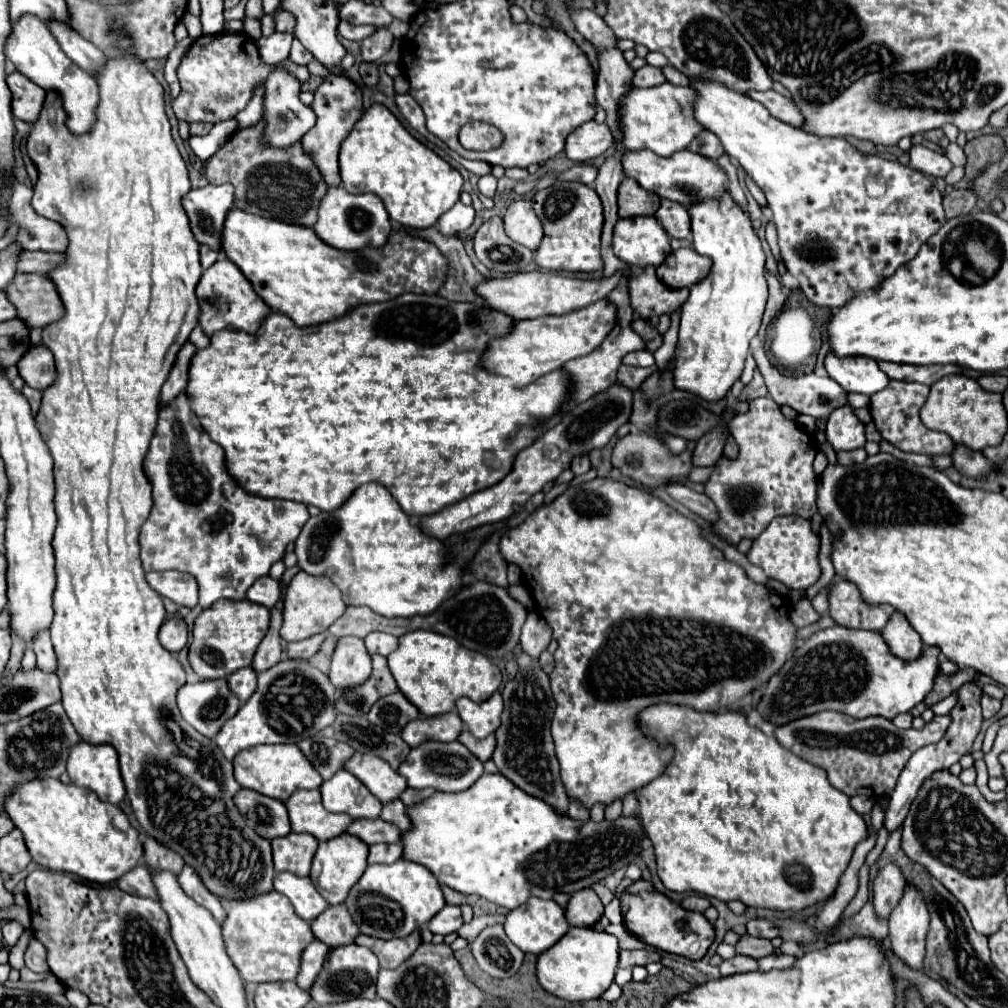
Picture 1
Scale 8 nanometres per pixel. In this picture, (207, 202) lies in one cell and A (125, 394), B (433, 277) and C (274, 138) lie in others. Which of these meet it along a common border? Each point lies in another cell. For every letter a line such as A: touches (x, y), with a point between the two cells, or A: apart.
A: touches (187, 216)
B: touches (222, 228)
C: apart

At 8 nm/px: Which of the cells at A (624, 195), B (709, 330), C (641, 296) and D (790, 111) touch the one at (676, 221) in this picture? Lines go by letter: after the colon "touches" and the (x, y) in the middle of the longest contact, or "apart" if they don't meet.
A: touches (658, 207)
B: touches (690, 221)
C: apart
D: apart

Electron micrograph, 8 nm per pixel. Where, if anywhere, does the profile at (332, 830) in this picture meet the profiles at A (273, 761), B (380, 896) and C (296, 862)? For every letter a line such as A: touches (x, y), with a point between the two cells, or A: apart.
A: touches (301, 789)
B: apart
C: touches (306, 833)

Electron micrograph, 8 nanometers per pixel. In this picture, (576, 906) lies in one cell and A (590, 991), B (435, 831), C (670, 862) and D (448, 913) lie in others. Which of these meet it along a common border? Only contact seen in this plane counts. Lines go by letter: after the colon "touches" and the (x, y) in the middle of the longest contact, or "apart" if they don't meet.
A: touches (581, 926)
B: touches (579, 890)
C: apart
D: apart

